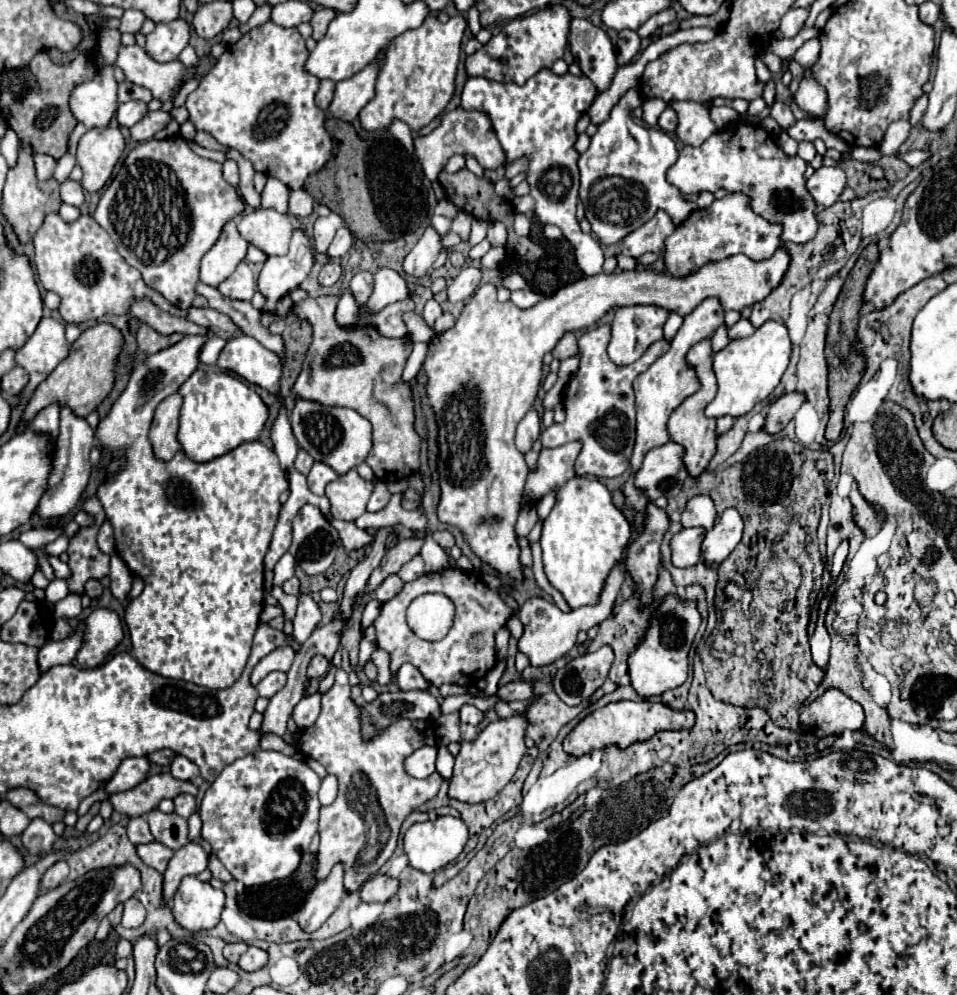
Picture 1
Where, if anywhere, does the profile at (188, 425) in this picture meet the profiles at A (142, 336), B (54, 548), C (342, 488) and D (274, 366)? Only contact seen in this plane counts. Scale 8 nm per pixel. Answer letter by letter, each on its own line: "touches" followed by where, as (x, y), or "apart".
A: apart
B: apart
C: apart
D: touches (247, 383)

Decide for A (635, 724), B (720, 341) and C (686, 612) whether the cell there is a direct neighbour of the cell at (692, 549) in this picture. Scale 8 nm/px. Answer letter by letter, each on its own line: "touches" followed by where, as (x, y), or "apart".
A: apart
B: apart
C: apart

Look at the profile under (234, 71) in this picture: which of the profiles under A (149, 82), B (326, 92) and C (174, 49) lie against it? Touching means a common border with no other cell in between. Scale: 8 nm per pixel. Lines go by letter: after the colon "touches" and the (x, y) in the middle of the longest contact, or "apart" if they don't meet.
A: touches (211, 69)
B: touches (314, 98)
C: apart

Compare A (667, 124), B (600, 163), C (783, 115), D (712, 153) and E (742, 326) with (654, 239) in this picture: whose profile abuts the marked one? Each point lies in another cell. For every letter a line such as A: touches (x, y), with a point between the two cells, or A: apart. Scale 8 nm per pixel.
A: apart
B: touches (650, 220)
C: apart
D: apart
E: apart

